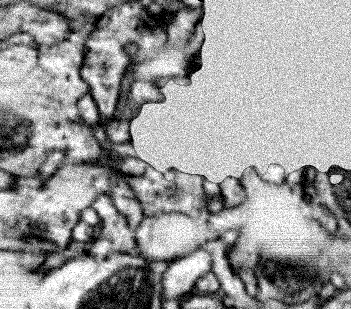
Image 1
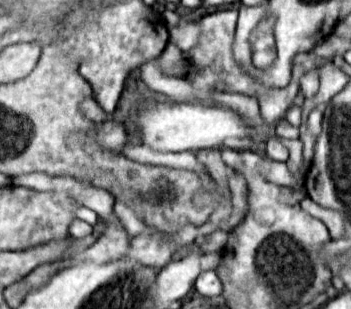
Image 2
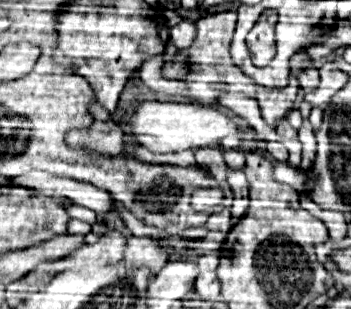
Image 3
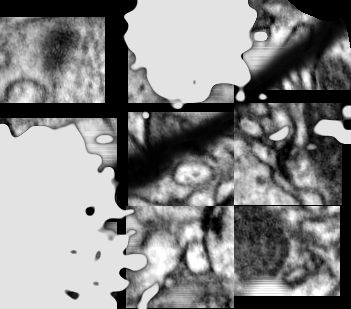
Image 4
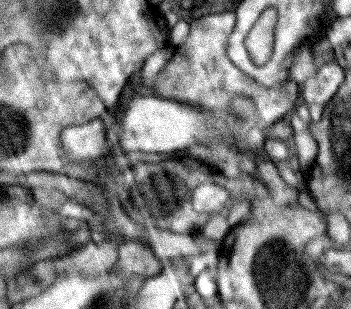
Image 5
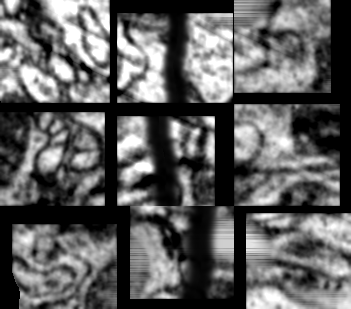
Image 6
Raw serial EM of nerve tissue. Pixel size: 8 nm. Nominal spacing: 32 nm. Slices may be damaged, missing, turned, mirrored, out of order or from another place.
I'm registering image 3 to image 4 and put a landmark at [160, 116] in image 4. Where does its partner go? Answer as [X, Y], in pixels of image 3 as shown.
[134, 88]

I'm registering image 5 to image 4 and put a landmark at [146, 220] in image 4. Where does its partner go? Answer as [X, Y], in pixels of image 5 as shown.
[165, 256]

